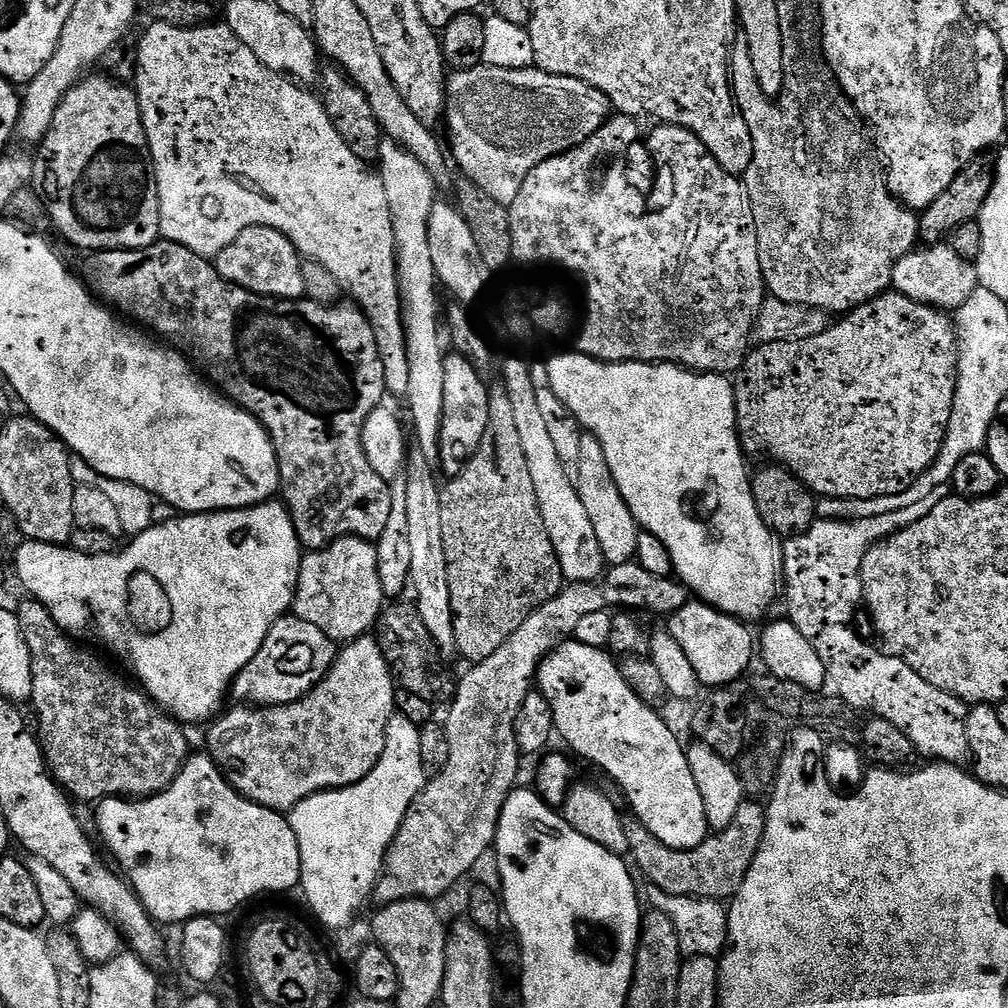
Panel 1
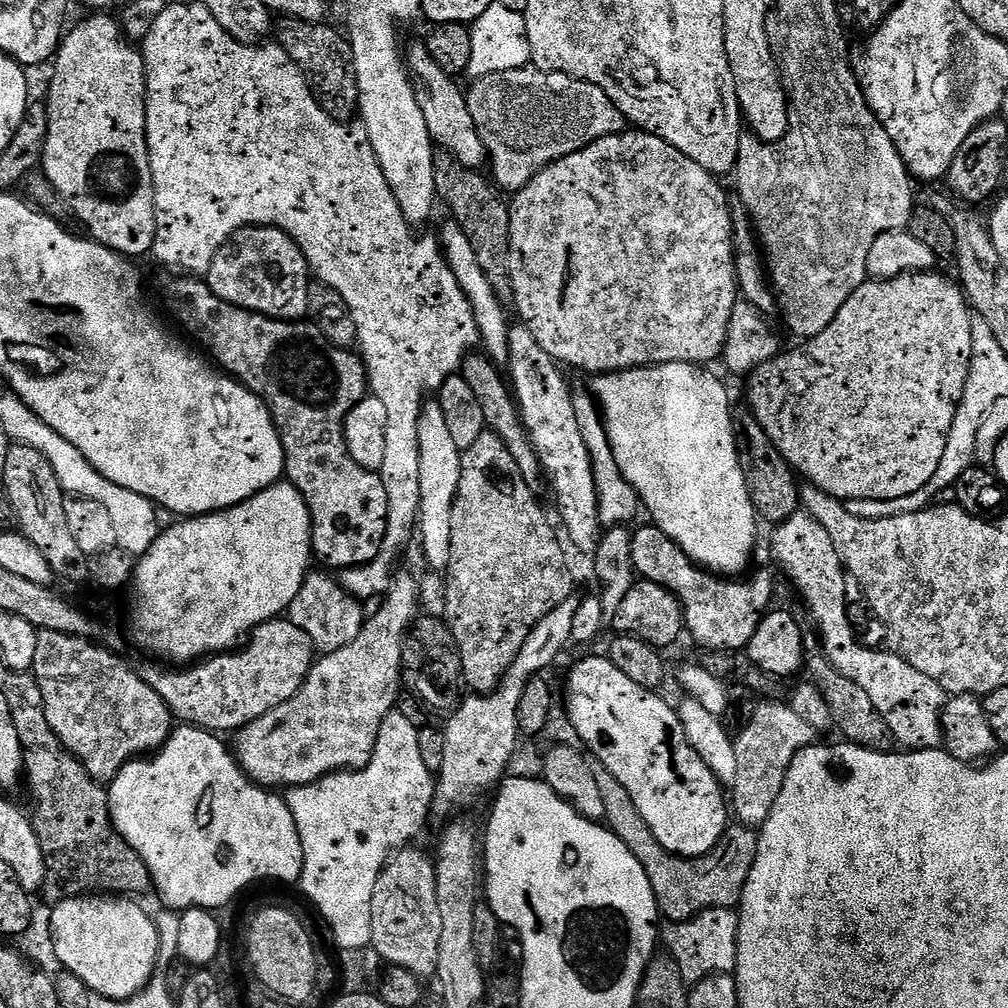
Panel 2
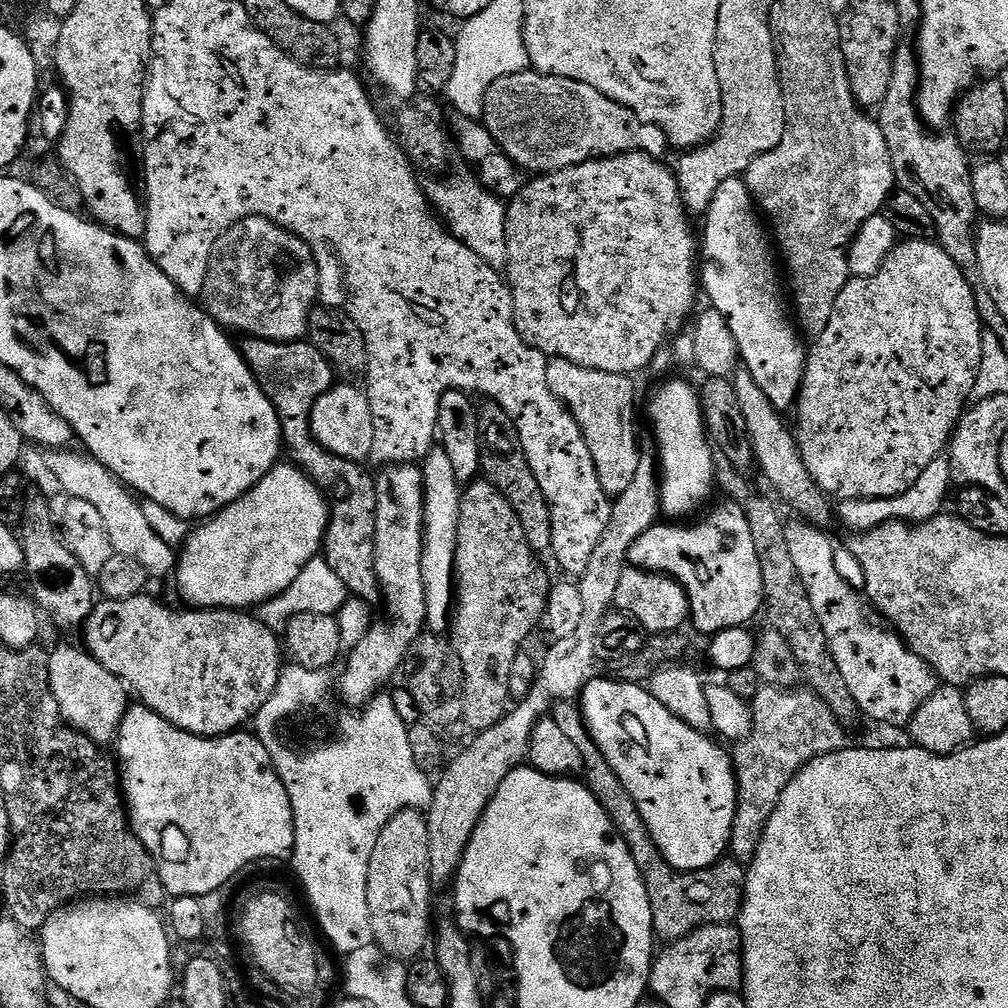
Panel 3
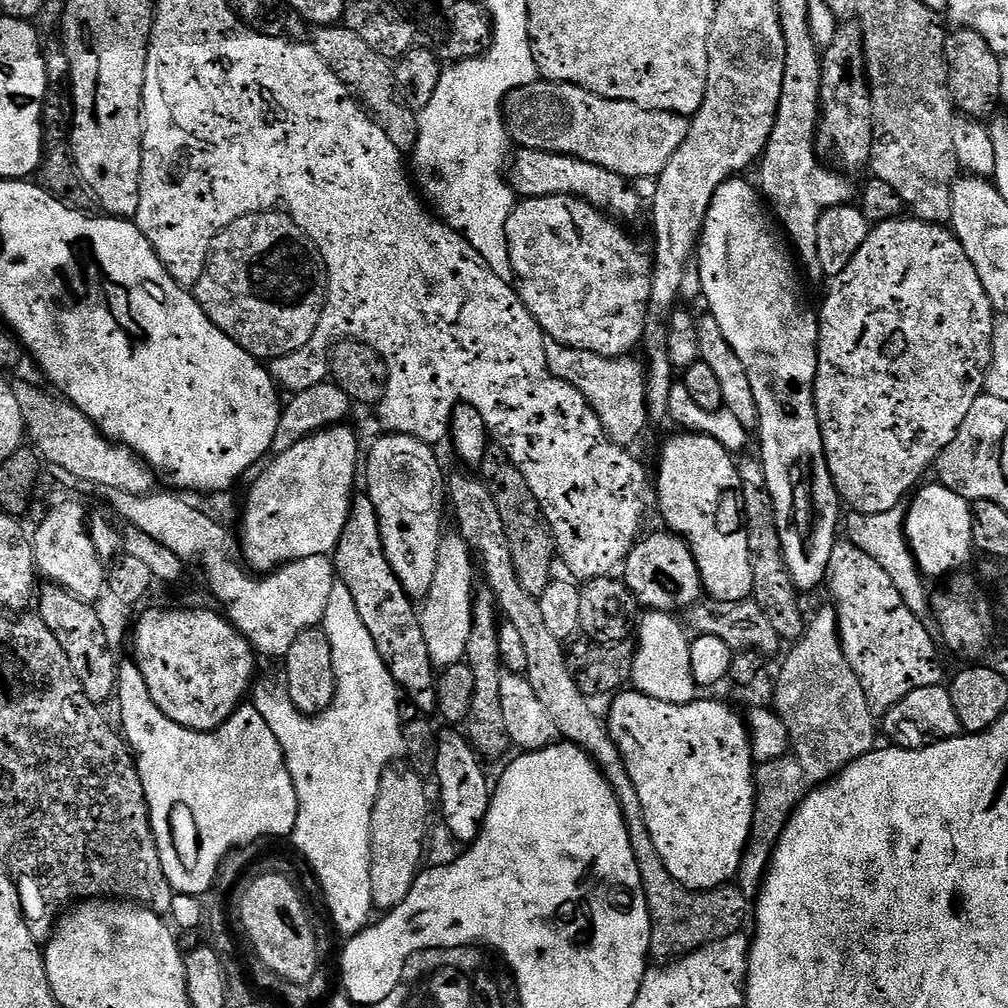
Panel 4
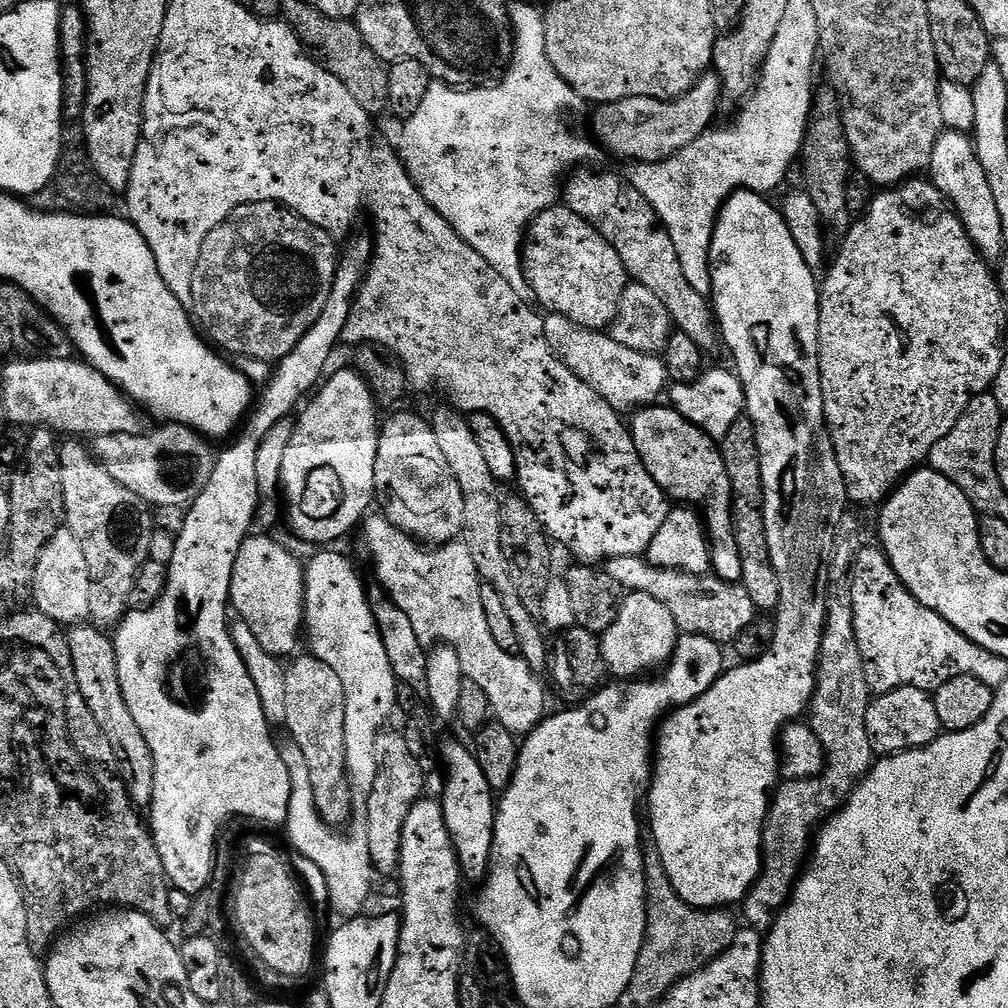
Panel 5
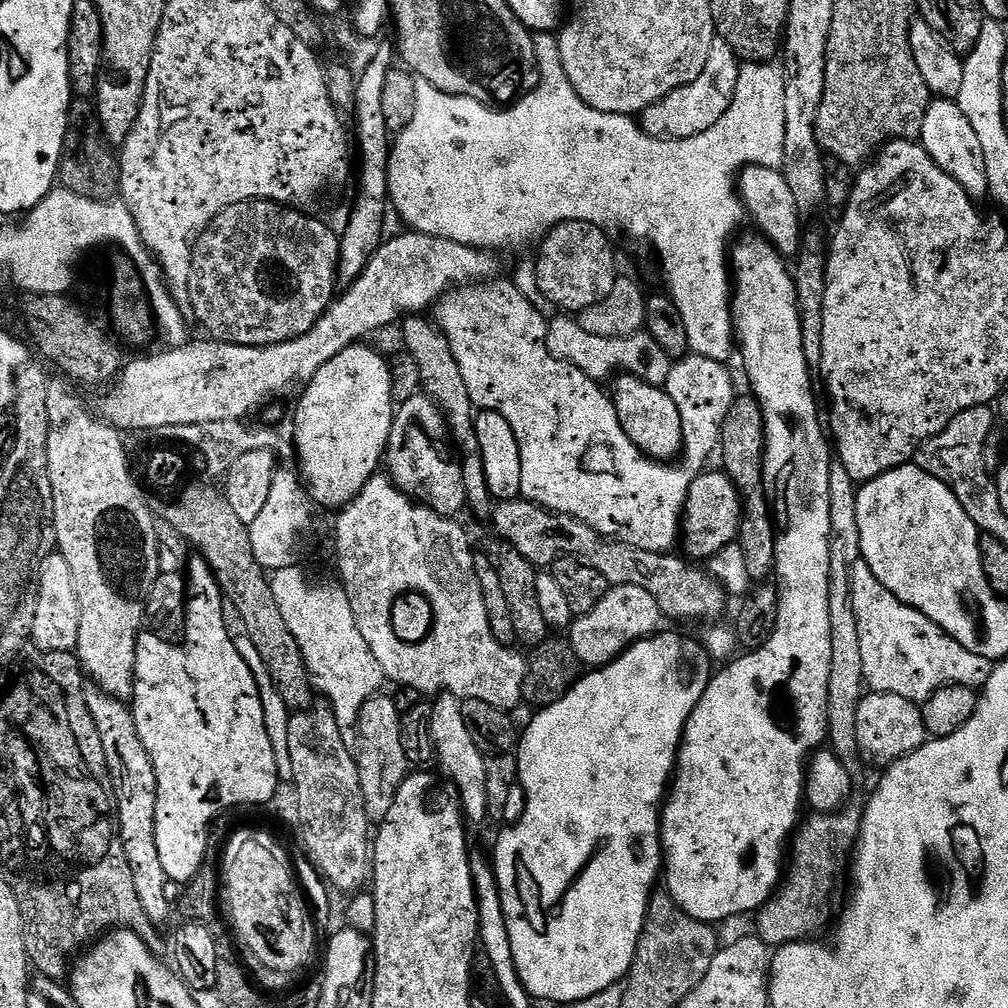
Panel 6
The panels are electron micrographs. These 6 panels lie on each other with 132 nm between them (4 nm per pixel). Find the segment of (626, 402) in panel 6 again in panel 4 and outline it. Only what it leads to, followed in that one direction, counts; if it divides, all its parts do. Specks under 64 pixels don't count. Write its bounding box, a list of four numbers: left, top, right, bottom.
[654,432,754,604]

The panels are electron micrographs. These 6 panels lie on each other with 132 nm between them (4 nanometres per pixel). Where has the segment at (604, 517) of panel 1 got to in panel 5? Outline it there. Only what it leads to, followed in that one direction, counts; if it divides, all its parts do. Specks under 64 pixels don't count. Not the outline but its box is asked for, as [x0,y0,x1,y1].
[544,312,669,414]

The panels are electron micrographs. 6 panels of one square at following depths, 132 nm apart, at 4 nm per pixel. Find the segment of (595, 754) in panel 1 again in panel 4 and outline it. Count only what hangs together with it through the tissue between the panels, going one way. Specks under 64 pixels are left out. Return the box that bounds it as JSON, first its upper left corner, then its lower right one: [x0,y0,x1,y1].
[606,690,756,892]

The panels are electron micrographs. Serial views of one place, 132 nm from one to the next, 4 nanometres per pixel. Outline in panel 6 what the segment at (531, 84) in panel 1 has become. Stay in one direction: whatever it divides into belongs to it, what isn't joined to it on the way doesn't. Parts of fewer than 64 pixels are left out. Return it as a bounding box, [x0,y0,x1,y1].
[642,38,742,140]

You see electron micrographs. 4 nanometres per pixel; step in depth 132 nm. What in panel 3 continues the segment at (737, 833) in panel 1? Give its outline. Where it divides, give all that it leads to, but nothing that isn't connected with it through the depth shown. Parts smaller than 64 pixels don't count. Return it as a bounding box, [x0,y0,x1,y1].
[550,702,745,942]

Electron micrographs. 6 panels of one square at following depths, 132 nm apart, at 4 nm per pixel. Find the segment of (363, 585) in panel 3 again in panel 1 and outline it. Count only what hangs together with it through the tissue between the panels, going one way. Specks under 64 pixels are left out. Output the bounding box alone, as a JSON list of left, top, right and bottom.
[87,238,392,549]

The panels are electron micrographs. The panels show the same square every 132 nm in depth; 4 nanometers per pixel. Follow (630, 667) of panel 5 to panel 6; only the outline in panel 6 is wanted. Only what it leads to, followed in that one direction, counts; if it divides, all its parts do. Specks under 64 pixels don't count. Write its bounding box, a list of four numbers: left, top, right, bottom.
[570,584,662,666]

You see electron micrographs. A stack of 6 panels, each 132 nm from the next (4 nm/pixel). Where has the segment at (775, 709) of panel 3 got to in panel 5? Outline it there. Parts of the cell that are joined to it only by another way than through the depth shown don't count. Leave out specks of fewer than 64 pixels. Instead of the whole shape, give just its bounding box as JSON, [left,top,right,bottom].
[742,514,874,934]

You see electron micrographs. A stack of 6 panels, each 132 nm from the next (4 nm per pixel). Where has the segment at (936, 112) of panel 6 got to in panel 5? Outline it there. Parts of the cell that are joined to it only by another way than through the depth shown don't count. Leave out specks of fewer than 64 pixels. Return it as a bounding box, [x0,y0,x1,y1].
[926,130,1002,245]

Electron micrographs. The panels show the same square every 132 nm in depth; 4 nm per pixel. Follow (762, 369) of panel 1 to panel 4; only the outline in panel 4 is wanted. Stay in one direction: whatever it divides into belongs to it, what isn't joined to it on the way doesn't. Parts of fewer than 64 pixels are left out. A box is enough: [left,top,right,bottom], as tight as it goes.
[816,218,998,516]

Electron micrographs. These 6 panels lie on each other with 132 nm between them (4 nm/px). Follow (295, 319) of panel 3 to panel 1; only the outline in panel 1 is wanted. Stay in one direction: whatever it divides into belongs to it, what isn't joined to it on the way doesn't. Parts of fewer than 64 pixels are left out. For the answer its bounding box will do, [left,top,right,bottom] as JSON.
[214,226,304,300]

